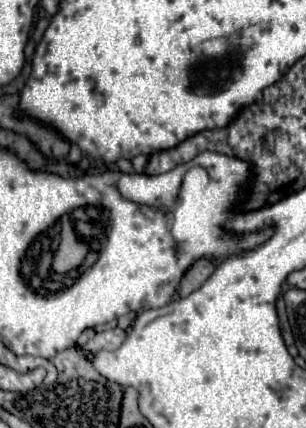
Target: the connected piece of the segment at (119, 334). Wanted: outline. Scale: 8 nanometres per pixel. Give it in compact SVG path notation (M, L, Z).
M114 327L114 329L108 329L108 331L100 331L96 333L92 339L88 339L88 343L82 347L84 353L88 355L88 359L92 359L98 351L114 351L122 345L126 333L120 329L120 327Z

